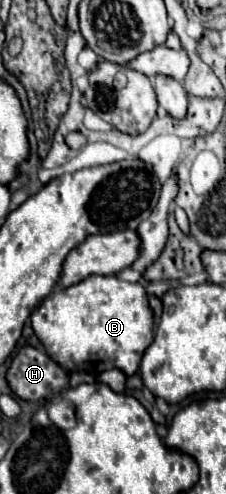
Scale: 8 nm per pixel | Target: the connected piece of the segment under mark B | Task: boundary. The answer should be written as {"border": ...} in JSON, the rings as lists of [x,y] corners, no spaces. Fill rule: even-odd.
{"border":[[[91,275],[67,289],[55,287],[53,293],[47,299],[43,299],[41,305],[31,313],[31,325],[37,339],[49,353],[49,357],[65,373],[85,371],[91,375],[99,375],[107,369],[121,369],[123,375],[127,377],[137,373],[145,349],[153,343],[153,327],[155,327],[153,311],[149,307],[145,287],[141,283],[123,281],[115,275],[107,275],[107,277]]]}

